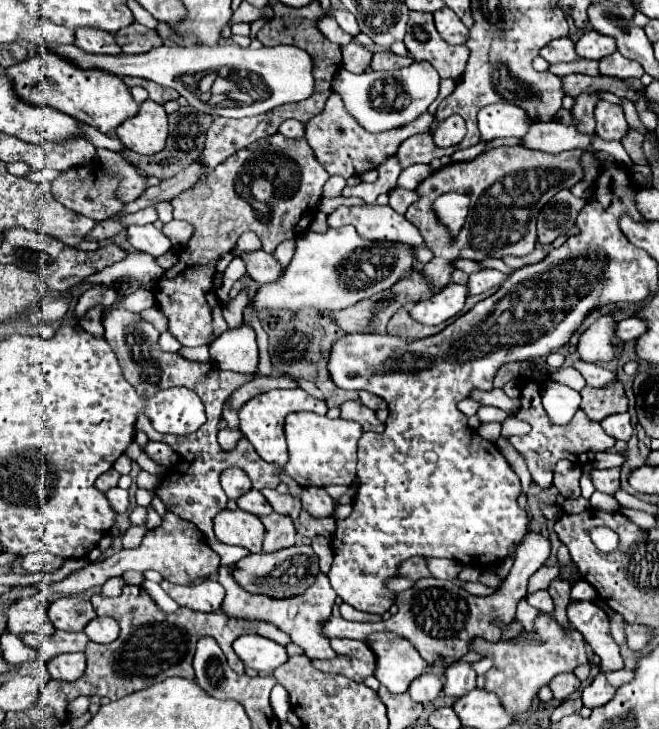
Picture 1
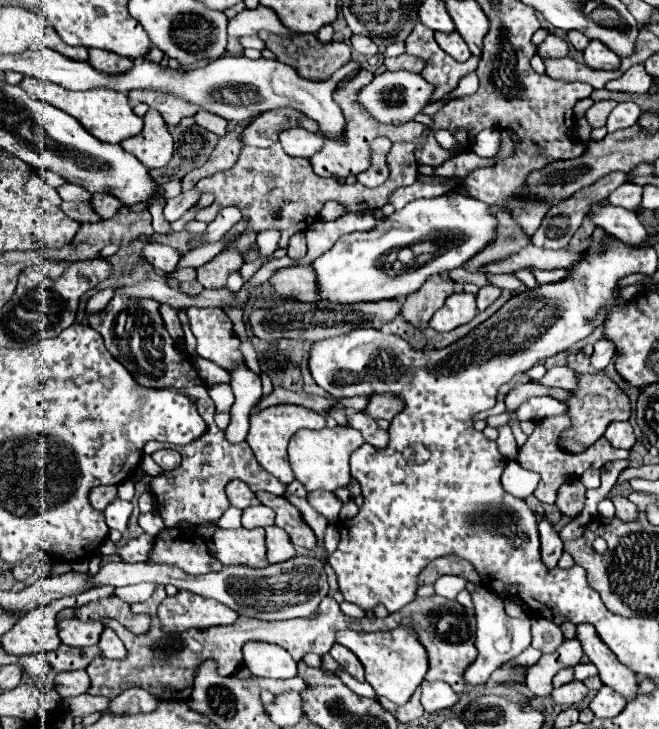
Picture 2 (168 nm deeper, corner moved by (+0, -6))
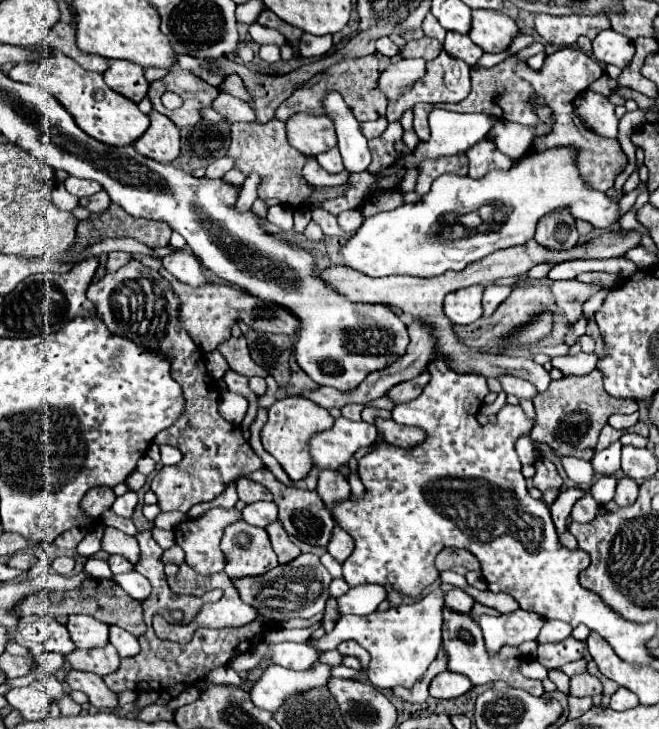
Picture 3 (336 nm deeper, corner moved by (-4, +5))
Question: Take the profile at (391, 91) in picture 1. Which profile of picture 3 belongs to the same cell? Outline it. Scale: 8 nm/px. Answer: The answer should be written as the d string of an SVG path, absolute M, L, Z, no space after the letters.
M399 59L391 63L379 77L377 87L387 101L397 101L425 75L423 59Z

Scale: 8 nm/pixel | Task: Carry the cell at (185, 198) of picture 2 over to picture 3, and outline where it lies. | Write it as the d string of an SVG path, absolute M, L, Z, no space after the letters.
M221 157L221 159L217 159L215 163L211 163L211 165L207 167L205 179L219 179L219 177L223 177L229 169L233 169L233 161L227 159L227 157Z

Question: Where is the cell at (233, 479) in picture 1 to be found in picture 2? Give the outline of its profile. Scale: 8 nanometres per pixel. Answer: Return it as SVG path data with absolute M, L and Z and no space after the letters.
M233 480L233 482L227 484L225 492L227 492L229 502L231 502L235 508L245 510L245 508L249 508L249 506L253 506L253 504L259 504L259 500L255 498L255 494L249 490L249 486L247 486L245 482Z

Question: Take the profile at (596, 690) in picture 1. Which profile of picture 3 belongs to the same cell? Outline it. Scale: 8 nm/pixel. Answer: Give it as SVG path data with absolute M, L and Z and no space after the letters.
M619 687L619 689L611 695L611 703L609 703L609 707L615 709L615 711L627 711L627 709L631 709L631 707L635 707L635 705L639 705L637 695L635 695L633 691L625 689L625 687Z

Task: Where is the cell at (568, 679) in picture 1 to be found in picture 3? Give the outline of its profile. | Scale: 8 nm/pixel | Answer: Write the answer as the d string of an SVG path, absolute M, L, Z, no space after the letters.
M581 673L571 677L571 689L569 695L573 697L593 697L593 695L601 695L601 683L597 677L589 675L589 673Z

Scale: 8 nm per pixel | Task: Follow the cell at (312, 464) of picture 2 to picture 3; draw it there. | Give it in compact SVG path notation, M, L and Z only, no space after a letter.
M345 417L335 419L333 427L319 431L309 439L309 453L317 471L339 471L357 449L369 447L377 439L377 429L365 421L351 421Z

